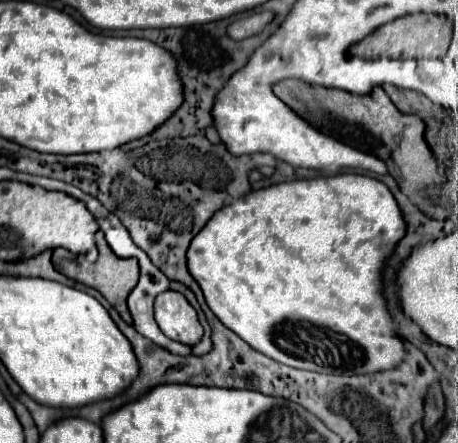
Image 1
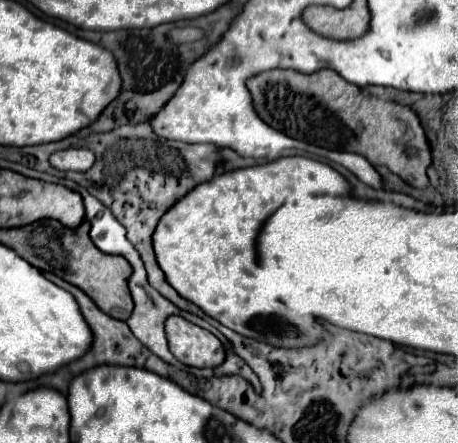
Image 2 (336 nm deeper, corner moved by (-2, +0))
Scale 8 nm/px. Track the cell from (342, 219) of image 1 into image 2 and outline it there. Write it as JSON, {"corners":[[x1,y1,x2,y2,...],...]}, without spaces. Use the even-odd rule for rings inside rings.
{"corners":[[279,157,271,163,257,165,257,167,243,167,235,169,223,175,215,175,209,183,201,183,201,187,193,187,185,199,179,199,173,203,169,211,161,217,161,223,157,223,157,231,153,231,153,251,157,265,165,273,165,279,169,279,169,285,187,301,201,307,209,317,217,319,225,327,253,339,267,339,273,347,307,347,321,339,321,325,315,321,315,317,305,317,297,321,289,321,293,329,283,327,281,311,273,313,267,307,261,305,255,293,251,293,251,271,257,267,255,263,255,237,265,223,267,217,275,213,275,209,281,207,281,199,285,199,289,193,313,193,313,195,349,195,351,185,345,181,343,175,339,175,329,165,307,159,307,157]]}

